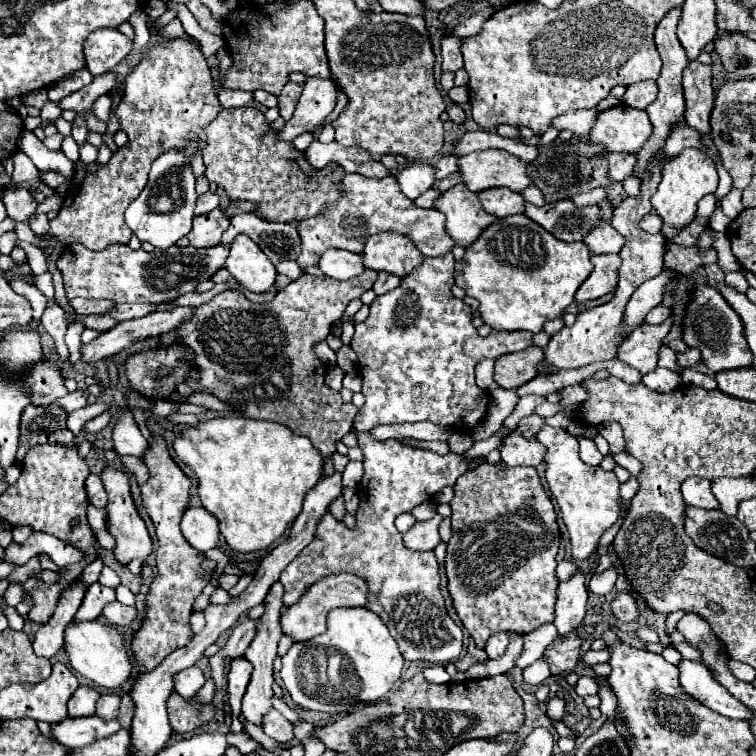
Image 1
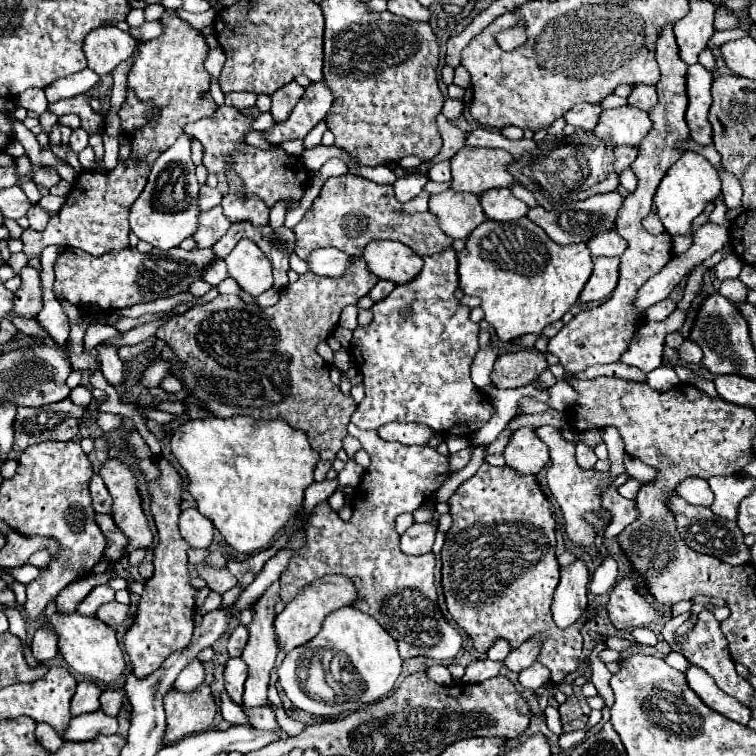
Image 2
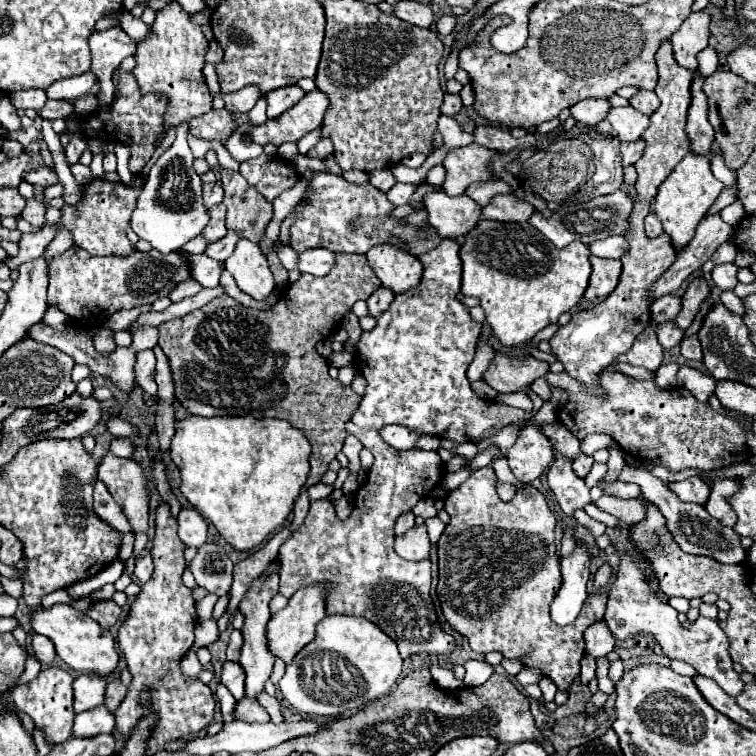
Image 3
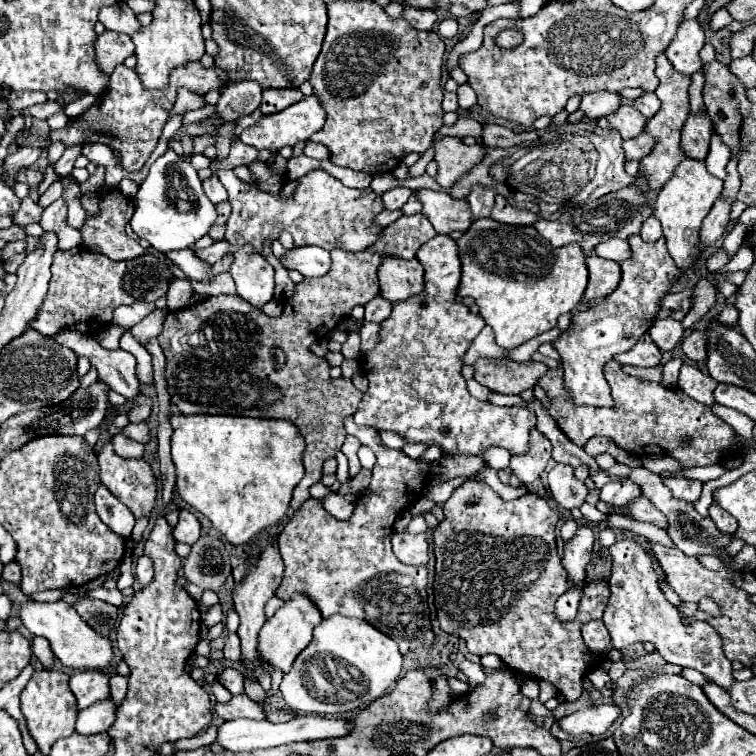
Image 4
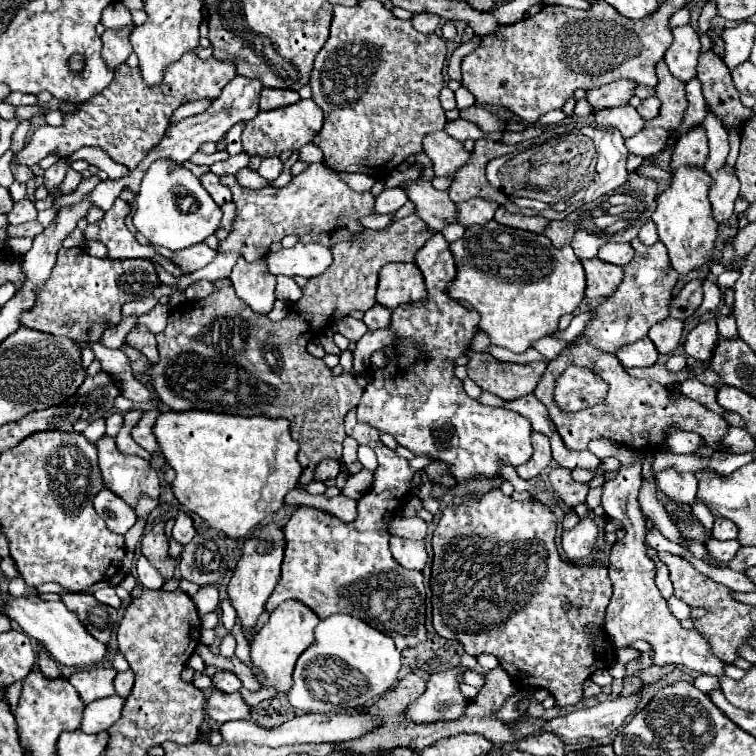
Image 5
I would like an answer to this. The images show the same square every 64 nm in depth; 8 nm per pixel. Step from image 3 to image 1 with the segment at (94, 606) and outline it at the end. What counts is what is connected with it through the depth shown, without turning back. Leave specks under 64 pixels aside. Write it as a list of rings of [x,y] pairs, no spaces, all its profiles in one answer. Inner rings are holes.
[[[110,602],[108,606],[104,606],[102,616],[114,626],[126,626],[132,622],[132,618],[136,618],[136,608],[134,606],[124,606],[120,602]]]

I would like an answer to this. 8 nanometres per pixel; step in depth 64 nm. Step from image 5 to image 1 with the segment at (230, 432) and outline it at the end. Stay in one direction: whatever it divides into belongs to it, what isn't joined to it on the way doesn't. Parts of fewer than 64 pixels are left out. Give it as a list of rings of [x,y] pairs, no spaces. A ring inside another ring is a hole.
[[[224,416],[198,422],[196,426],[186,426],[174,440],[174,450],[178,458],[194,470],[198,480],[198,496],[204,510],[212,512],[218,520],[220,534],[226,538],[228,546],[236,552],[260,552],[270,548],[278,540],[290,522],[302,510],[302,500],[306,492],[320,480],[322,456],[304,436],[294,434],[288,426],[280,422],[252,420],[240,416]]]

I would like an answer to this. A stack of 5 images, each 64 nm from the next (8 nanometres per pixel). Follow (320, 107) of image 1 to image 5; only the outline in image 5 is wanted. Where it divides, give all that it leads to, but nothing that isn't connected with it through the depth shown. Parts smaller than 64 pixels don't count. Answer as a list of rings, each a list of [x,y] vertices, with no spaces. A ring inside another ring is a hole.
[[[300,100],[296,104],[268,110],[268,112],[258,112],[254,120],[248,120],[242,130],[242,148],[250,156],[260,156],[260,158],[270,158],[270,156],[280,156],[280,152],[290,150],[296,152],[304,144],[312,142],[312,138],[320,132],[324,122],[322,110],[312,102],[312,100]]]

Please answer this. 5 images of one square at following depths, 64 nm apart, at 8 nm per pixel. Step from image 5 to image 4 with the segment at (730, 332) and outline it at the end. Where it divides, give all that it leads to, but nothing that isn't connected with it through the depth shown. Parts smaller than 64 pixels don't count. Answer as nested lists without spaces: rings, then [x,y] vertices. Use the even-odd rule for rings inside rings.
[[[726,306],[718,316],[718,322],[724,326],[736,326],[736,320],[738,320],[738,310],[734,306]]]

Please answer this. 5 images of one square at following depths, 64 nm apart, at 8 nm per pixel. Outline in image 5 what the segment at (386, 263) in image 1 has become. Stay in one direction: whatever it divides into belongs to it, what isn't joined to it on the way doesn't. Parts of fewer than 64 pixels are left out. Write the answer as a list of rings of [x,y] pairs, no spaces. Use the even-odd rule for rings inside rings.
[[[386,264],[378,280],[378,304],[394,310],[400,304],[426,300],[426,288],[416,264]]]

